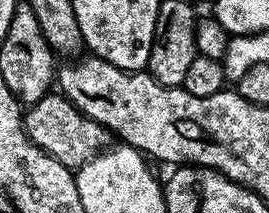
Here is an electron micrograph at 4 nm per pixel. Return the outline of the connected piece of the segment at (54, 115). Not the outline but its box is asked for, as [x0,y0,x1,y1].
[23,94,110,169]

